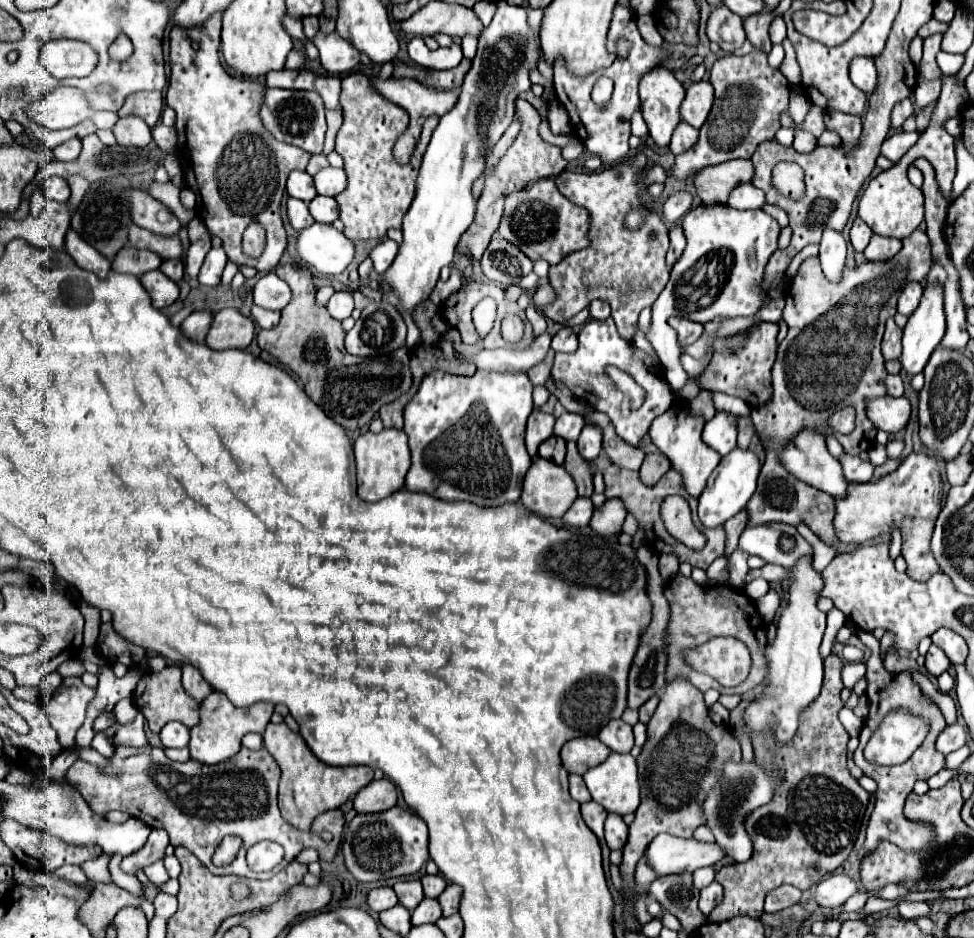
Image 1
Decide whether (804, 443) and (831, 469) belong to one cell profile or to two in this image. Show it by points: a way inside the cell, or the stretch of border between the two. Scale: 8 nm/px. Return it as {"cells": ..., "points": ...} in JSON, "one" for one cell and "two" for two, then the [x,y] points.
{"cells":"one","points":[[818,456]]}

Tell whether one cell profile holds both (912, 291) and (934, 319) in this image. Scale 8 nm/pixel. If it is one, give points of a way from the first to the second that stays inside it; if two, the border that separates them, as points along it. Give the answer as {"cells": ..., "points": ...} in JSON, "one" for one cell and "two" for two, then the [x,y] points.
{"cells":"two","points":[[908,317],[911,316],[911,314],[915,313],[917,306],[919,306],[920,304],[921,298],[923,297],[924,284]]}

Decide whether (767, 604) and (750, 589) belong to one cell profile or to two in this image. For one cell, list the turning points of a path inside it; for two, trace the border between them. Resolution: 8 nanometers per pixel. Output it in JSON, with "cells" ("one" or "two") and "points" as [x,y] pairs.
{"cells":"two","points":[[755,601],[761,598],[761,596],[767,594],[767,592],[772,587]]}

